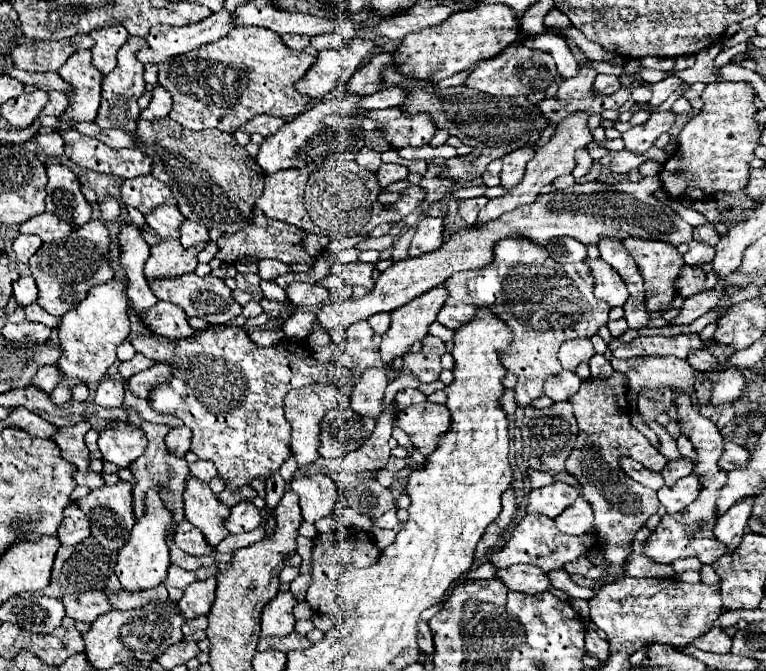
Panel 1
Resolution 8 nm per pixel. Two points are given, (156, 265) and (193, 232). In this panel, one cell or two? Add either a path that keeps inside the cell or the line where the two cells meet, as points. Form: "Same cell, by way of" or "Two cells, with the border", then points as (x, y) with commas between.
Two cells, with the border (180, 240), (180, 243), (185, 248), (193, 247), (198, 243), (206, 243)

